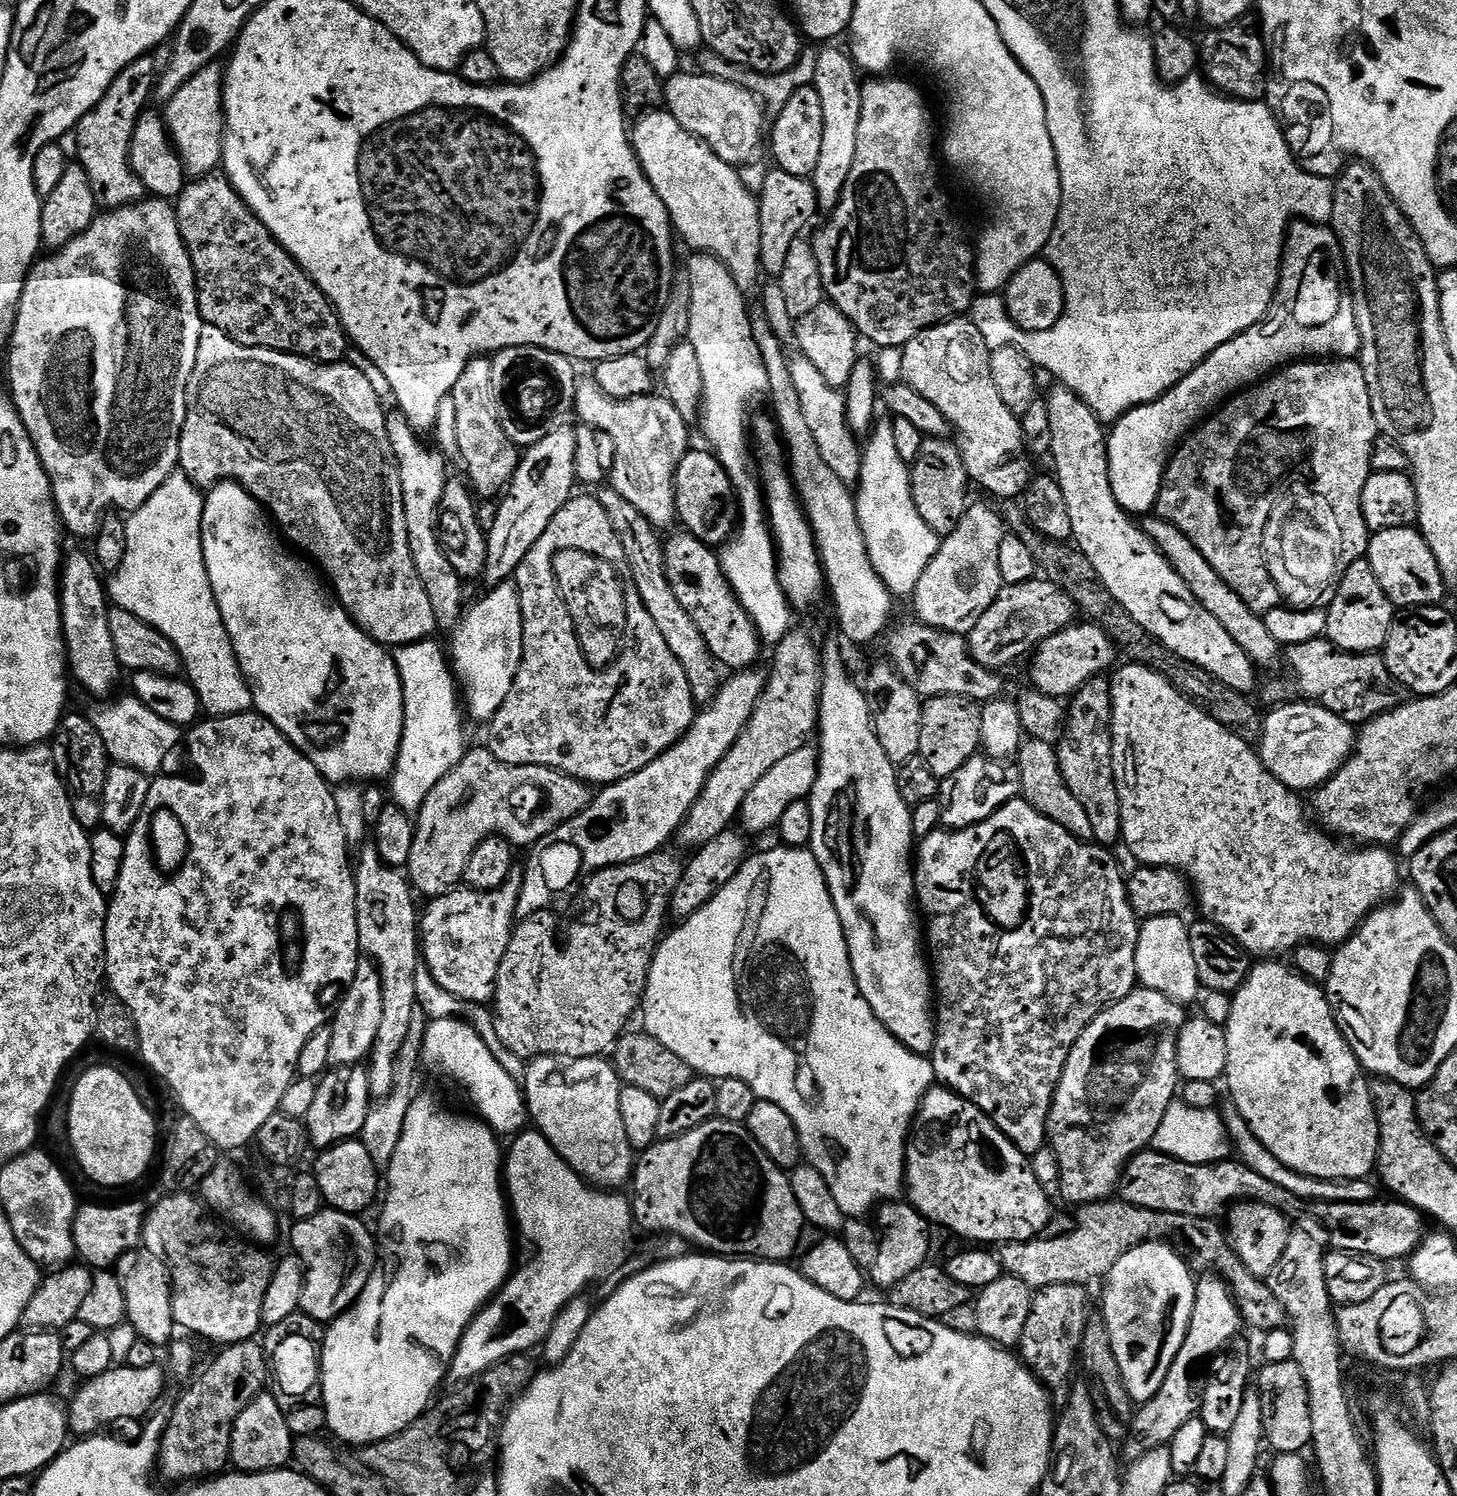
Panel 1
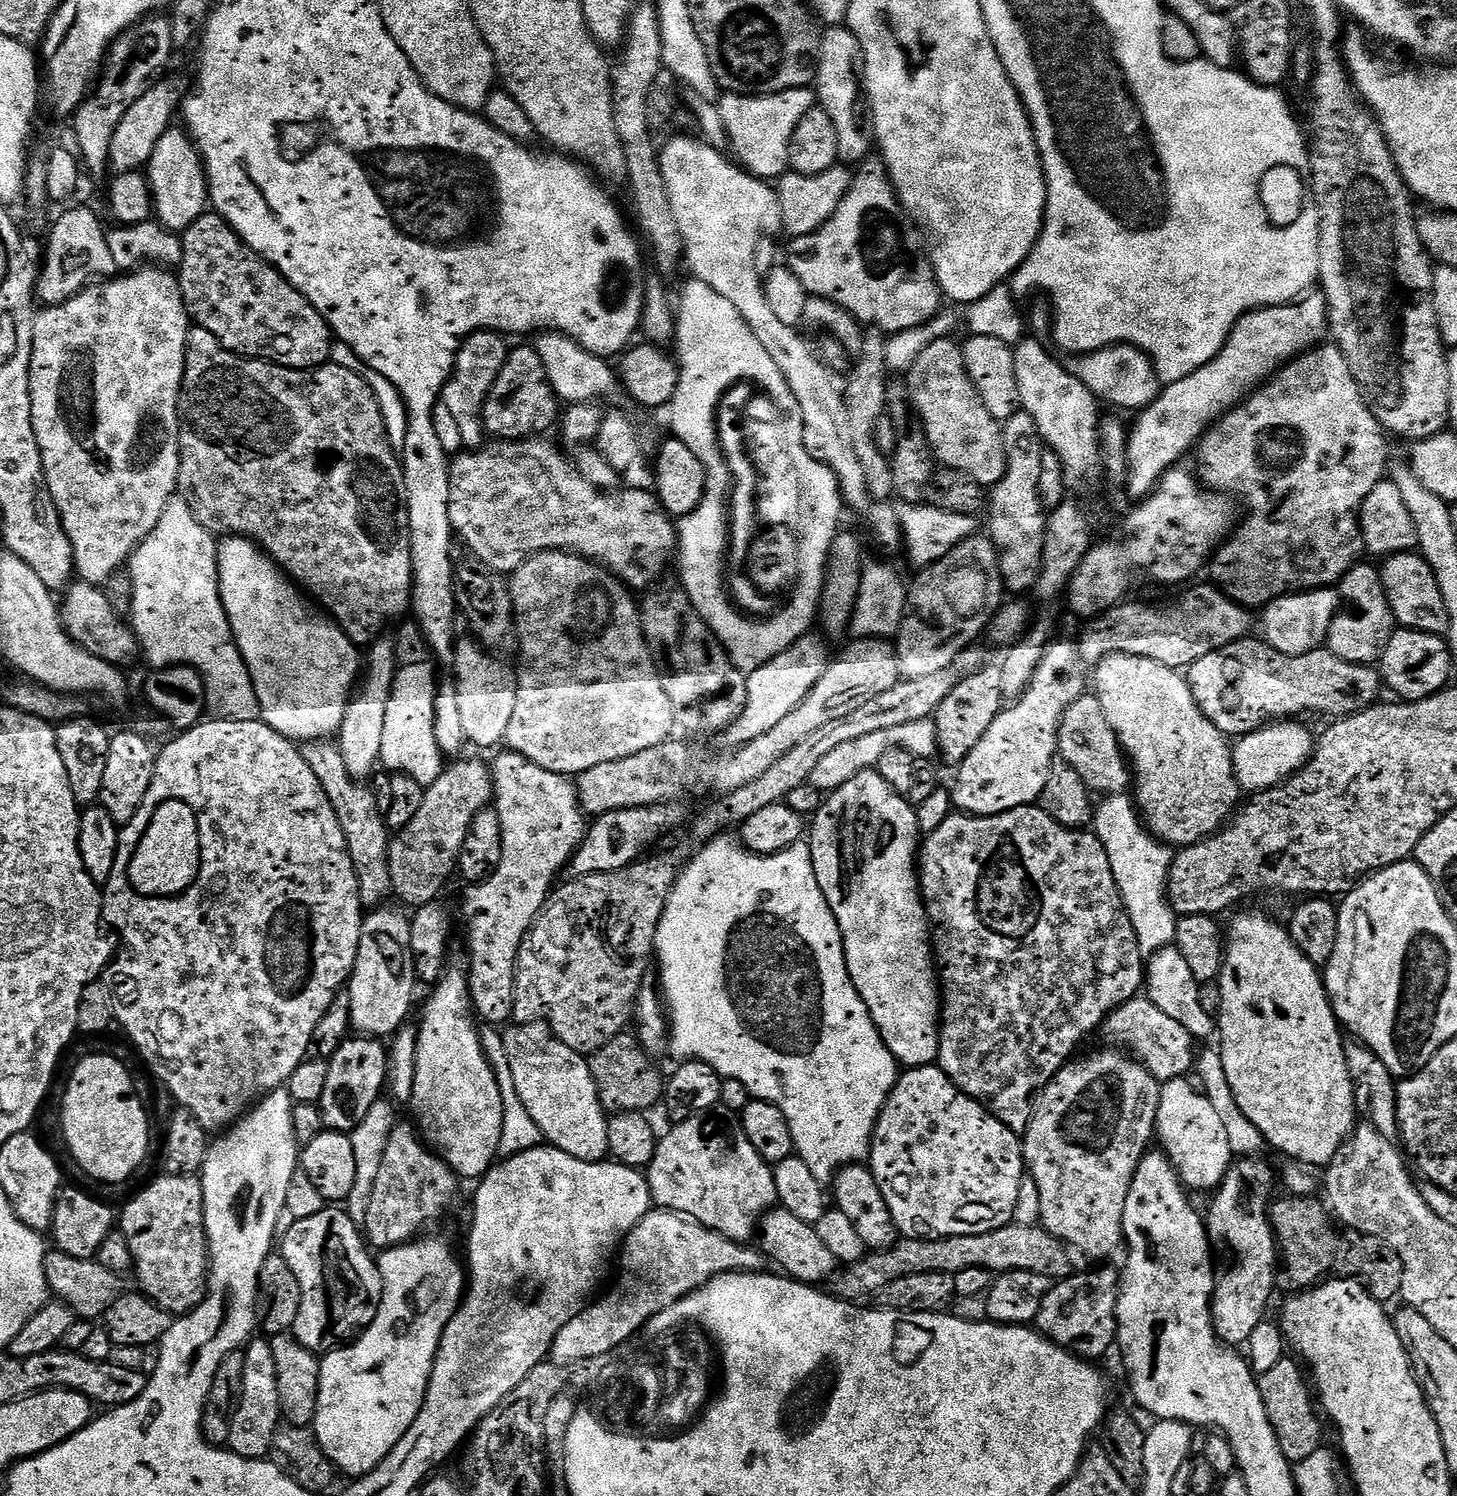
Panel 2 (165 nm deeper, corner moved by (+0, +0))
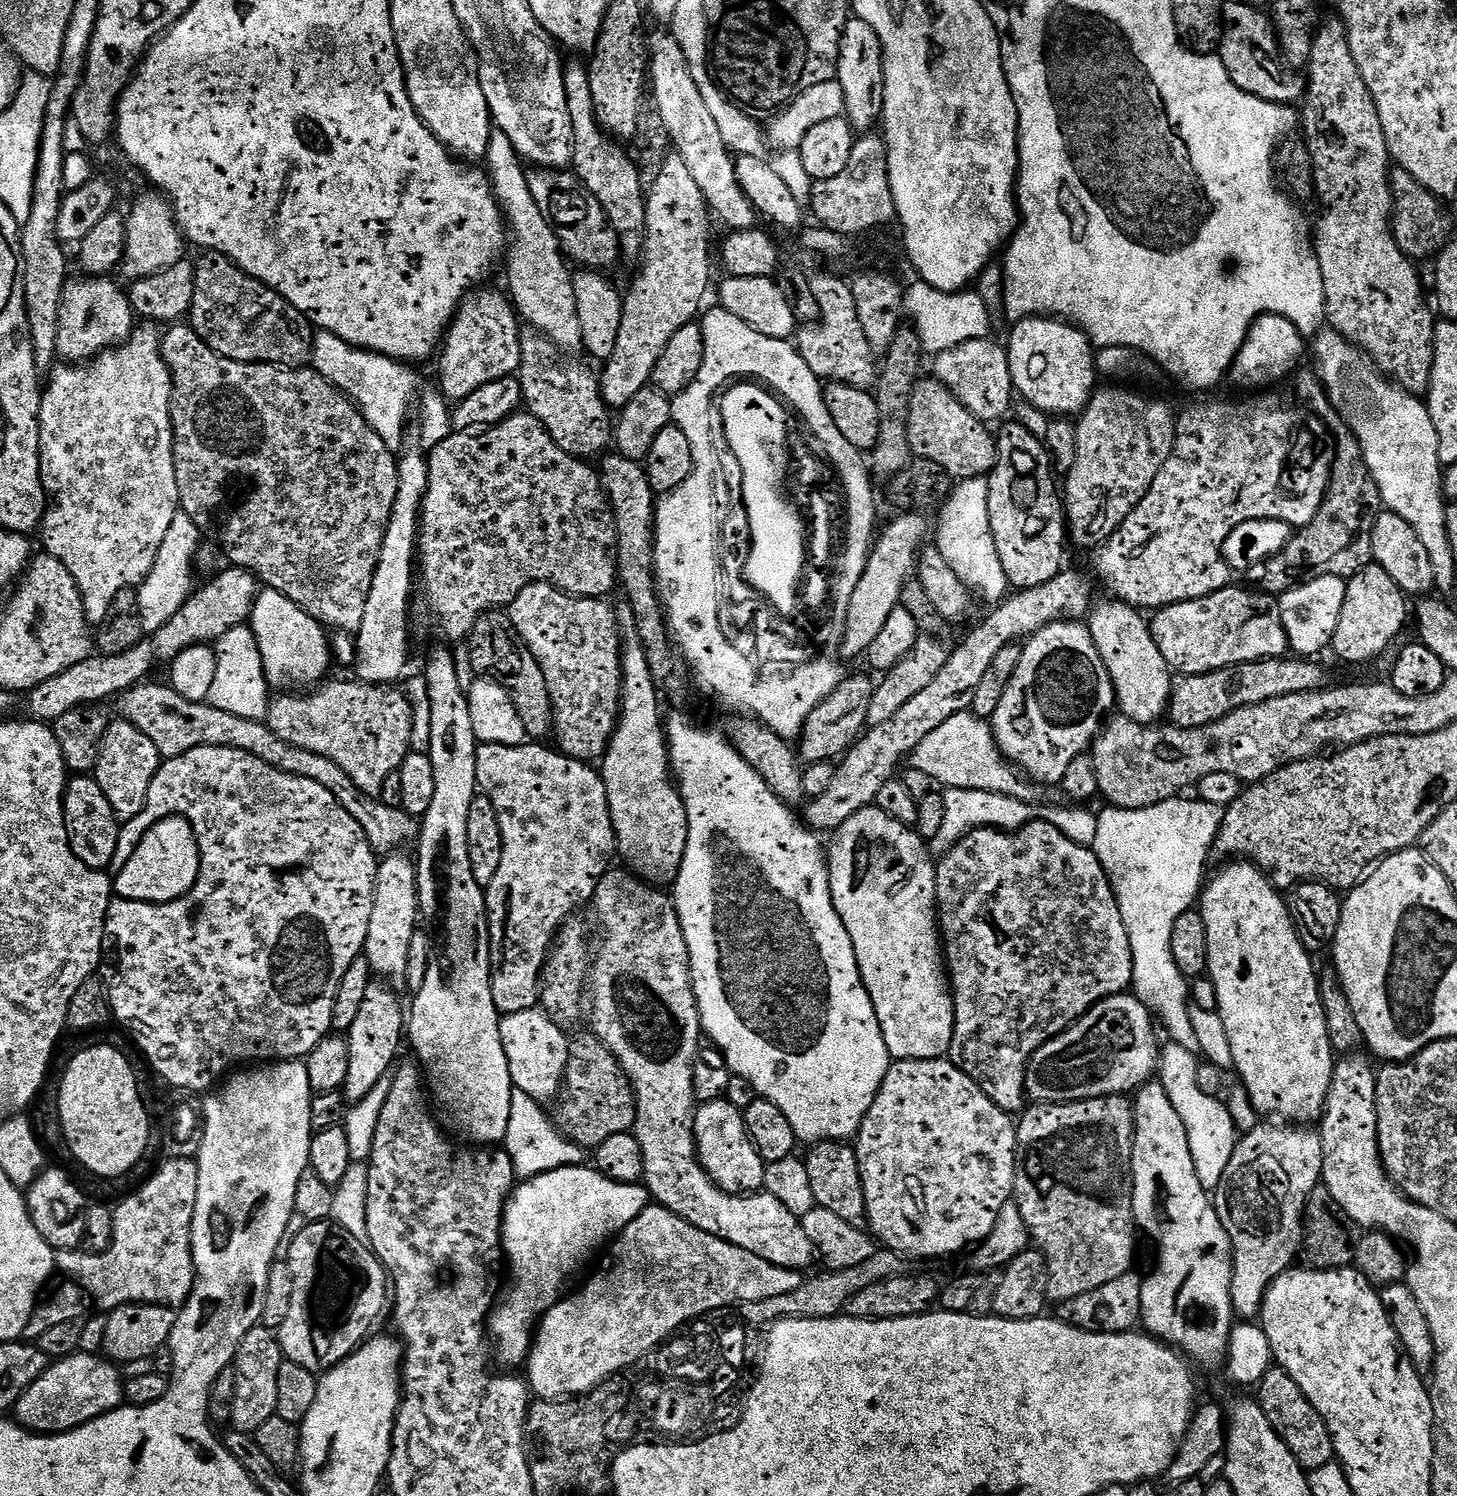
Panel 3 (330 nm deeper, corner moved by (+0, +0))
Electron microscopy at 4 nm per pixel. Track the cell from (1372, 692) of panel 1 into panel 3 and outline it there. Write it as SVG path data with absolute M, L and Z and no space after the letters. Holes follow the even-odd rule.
M1277 658L1275 660L1255 660L1245 664L1235 664L1229 668L1219 668L1206 674L1193 676L1177 675L1172 682L1172 697L1168 700L1167 719L1177 728L1197 728L1210 722L1218 722L1226 714L1239 708L1270 702L1270 698L1282 698L1286 694L1319 692L1325 687L1324 668L1320 662L1308 658Z

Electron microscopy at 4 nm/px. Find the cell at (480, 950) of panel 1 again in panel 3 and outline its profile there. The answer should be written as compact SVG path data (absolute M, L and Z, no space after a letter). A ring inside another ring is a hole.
M480 744L476 749L476 783L479 791L494 802L502 826L502 866L498 866L494 882L485 891L484 901L488 907L494 1006L504 1016L539 1005L542 973L556 933L575 908L595 897L598 882L610 871L612 856L614 860L617 855L603 775L597 769L595 772L591 763L540 744Z

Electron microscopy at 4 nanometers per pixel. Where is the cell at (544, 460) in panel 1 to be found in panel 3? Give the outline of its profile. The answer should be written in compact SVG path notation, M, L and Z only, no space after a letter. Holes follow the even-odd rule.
M675 150L669 152L666 162L662 166L662 174L658 174L658 182L650 185L646 192L648 205L646 206L646 226L644 227L644 250L642 259L639 261L640 273L636 276L636 281L632 284L632 289L626 292L623 297L624 305L622 306L622 322L618 326L618 339L614 342L614 354L609 360L603 361L602 368L604 373L599 373L600 392L604 395L604 401L608 404L609 409L621 410L631 402L636 394L642 389L649 387L652 382L652 374L654 366L658 364L658 358L662 356L662 350L666 350L666 345L670 343L670 338L674 338L674 334L678 334L678 330L682 330L682 326L693 323L701 315L702 307L700 303L704 300L704 295L708 292L708 283L712 280L712 260L714 264L714 244L712 248L712 224L714 225L714 217L708 210L706 198L702 196L702 189L694 182L690 170L686 170L686 162L682 160L679 153Z

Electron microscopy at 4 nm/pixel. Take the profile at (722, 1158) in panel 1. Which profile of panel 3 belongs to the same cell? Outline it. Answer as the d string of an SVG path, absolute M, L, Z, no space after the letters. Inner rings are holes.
M727 1098L700 1104L692 1117L692 1133L701 1168L721 1190L751 1194L763 1189L766 1165L748 1136L741 1109L735 1108Z

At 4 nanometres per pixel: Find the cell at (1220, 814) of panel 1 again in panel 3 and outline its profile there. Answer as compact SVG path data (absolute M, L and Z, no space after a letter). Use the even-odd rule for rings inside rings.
M1108 598L1105 604L1099 604L1091 609L1086 623L1094 638L1094 646L1098 646L1098 654L1102 654L1102 662L1112 679L1119 715L1139 724L1163 721L1168 700L1172 697L1174 673L1154 642L1149 621L1140 617L1143 616L1141 609L1121 600Z

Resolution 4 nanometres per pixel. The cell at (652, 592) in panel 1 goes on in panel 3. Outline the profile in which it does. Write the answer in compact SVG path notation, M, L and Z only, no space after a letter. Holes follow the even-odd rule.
M535 330L521 331L518 379L523 407L542 422L563 452L577 458L596 458L613 447L614 416L600 392L597 373L561 352L547 336Z

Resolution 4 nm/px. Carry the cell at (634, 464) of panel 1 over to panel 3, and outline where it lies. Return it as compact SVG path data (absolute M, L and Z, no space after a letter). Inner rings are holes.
M498 130L490 134L486 171L492 181L492 191L500 201L500 211L510 229L510 243L506 248L506 292L516 309L516 315L529 329L547 336L550 342L559 346L561 352L576 354L576 351L584 348L584 339L582 322L578 318L578 302L572 285L574 276L573 273L568 273L569 261L550 222L542 218L542 210L538 210L534 194L530 194L528 172L520 155L514 150L514 142L510 142L510 138L506 138L506 134Z

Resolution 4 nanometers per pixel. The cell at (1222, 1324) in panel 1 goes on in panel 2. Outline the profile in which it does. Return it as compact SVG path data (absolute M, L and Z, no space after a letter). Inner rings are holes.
M1264 1158L1237 1159L1224 1175L1220 1187L1215 1189L1213 1196L1216 1197L1212 1200L1211 1227L1224 1228L1225 1238L1232 1243L1232 1248L1236 1251L1236 1261L1229 1266L1228 1273L1225 1276L1221 1275L1216 1281L1216 1290L1212 1294L1212 1325L1216 1328L1216 1335L1225 1344L1233 1346L1247 1345L1250 1334L1254 1334L1254 1329L1265 1323L1264 1311L1272 1300L1272 1287L1275 1289L1278 1284L1278 1241L1276 1231L1272 1229L1270 1215L1272 1191L1275 1190L1276 1184L1278 1188L1278 1172L1260 1159Z

